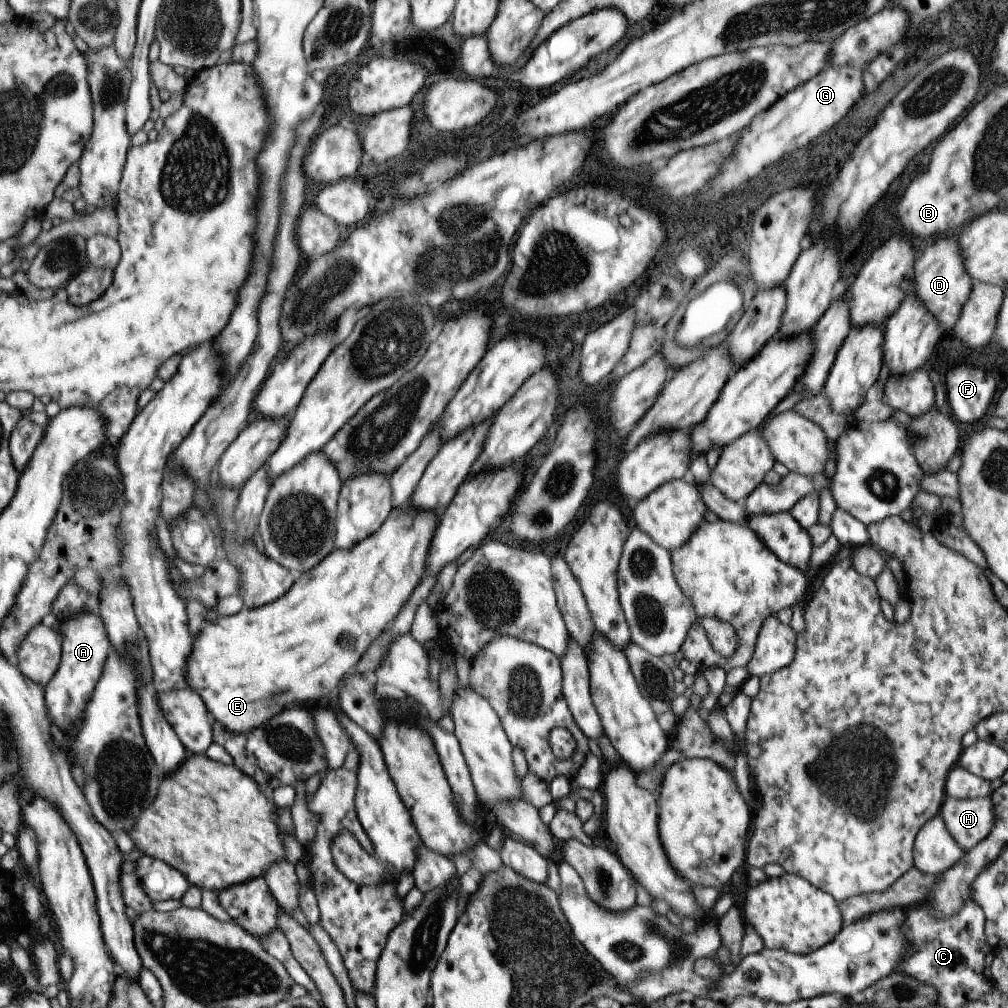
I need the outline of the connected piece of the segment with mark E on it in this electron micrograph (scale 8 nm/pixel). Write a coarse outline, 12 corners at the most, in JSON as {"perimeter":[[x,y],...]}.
{"perimeter":[[405,501],[279,599],[205,624],[223,730],[316,704],[392,623],[438,520]]}

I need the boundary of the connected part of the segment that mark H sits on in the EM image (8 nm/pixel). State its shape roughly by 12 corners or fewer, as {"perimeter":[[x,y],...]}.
{"perimeter":[[988,796],[944,797],[939,816],[964,851],[993,824]]}

